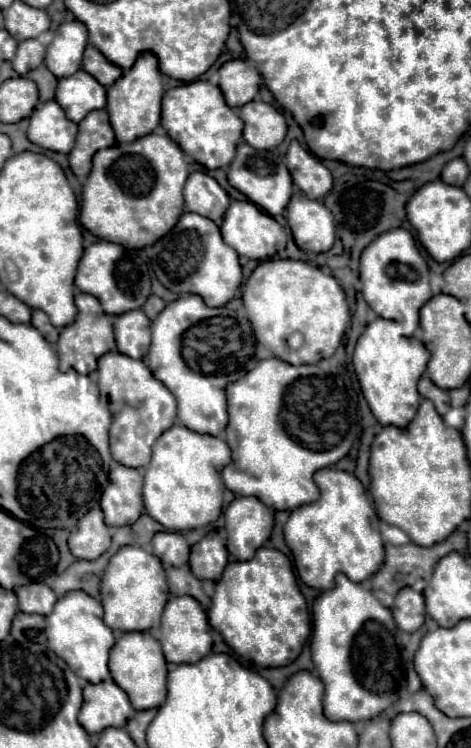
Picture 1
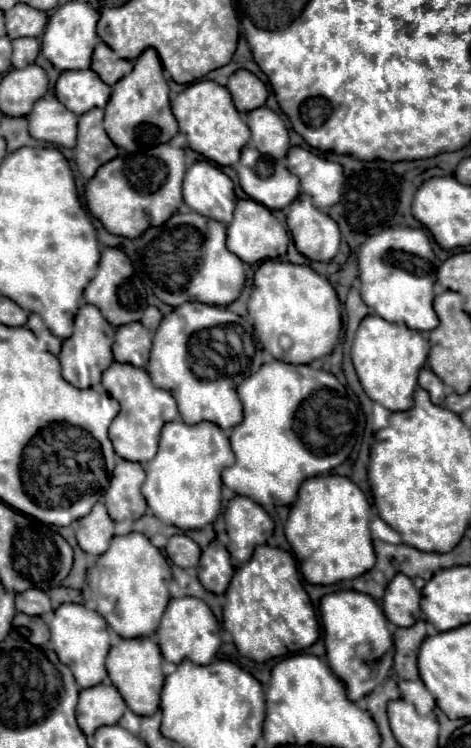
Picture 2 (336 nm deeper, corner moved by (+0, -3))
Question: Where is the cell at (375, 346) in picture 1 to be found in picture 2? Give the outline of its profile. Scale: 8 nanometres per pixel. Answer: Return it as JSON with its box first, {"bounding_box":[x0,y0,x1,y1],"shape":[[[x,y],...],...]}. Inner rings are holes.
{"bounding_box":[351,314,429,412],"shape":[[[377,314],[363,318],[351,346],[353,366],[357,370],[357,376],[365,394],[373,402],[383,404],[387,410],[393,410],[393,412],[409,410],[413,406],[417,376],[419,376],[419,370],[425,366],[427,354],[429,354],[429,342],[421,336],[421,332],[411,330],[403,324],[387,322]]]}

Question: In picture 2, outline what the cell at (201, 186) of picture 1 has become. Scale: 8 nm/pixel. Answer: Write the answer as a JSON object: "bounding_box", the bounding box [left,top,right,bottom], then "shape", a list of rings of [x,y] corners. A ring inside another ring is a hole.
{"bounding_box":[183,160,235,224],"shape":[[[197,160],[185,174],[183,202],[211,220],[229,224],[235,208],[233,180],[221,172],[217,164]]]}

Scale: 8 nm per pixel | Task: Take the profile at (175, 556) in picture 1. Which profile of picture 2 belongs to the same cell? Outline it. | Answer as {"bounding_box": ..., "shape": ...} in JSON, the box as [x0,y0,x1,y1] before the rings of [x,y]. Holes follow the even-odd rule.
{"bounding_box":[165,534,201,568],"shape":[[[185,534],[171,536],[165,552],[167,552],[169,560],[171,560],[175,566],[179,566],[179,568],[197,566],[199,556],[201,556],[199,546],[197,546],[189,536],[185,536]]]}

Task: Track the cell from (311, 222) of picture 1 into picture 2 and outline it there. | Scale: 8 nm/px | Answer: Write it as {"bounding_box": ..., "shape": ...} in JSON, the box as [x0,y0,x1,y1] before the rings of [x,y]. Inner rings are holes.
{"bounding_box":[287,194,341,262],"shape":[[[301,194],[287,212],[287,226],[297,250],[309,260],[329,262],[339,252],[341,234],[329,214],[317,210],[307,194]]]}

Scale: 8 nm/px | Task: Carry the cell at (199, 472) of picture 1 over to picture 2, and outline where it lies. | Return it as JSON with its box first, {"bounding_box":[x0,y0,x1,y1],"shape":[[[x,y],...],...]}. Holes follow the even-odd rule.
{"bounding_box":[141,420,234,530],"shape":[[[173,420],[161,430],[157,456],[143,464],[147,480],[141,492],[151,512],[163,524],[171,524],[181,530],[199,530],[215,522],[221,510],[221,470],[234,462],[229,440],[217,424],[185,424],[181,420]]]}

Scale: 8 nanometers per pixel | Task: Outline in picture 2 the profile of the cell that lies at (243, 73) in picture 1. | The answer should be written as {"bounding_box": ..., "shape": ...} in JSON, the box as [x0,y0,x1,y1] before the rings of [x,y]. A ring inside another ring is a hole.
{"bounding_box":[227,70,269,112],"shape":[[[237,70],[229,76],[227,90],[233,96],[235,108],[239,112],[251,112],[253,108],[261,108],[269,96],[267,86],[249,70]]]}

